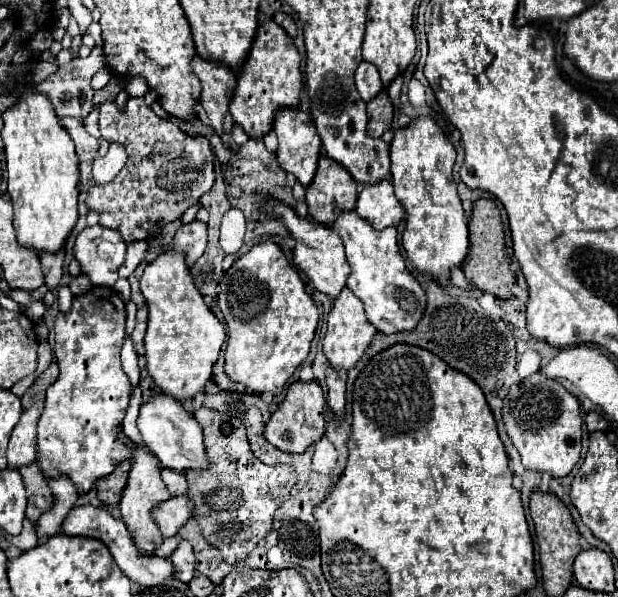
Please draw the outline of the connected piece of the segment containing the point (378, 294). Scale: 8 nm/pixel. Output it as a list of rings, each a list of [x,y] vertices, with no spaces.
[[[338,211],[330,227],[338,231],[346,247],[346,261],[350,265],[346,287],[350,287],[350,291],[364,303],[368,321],[382,333],[414,329],[424,313],[426,297],[422,287],[414,277],[410,277],[410,271],[406,269],[406,263],[398,249],[396,227],[386,227],[380,233],[372,229],[366,219],[358,217],[356,211]]]

